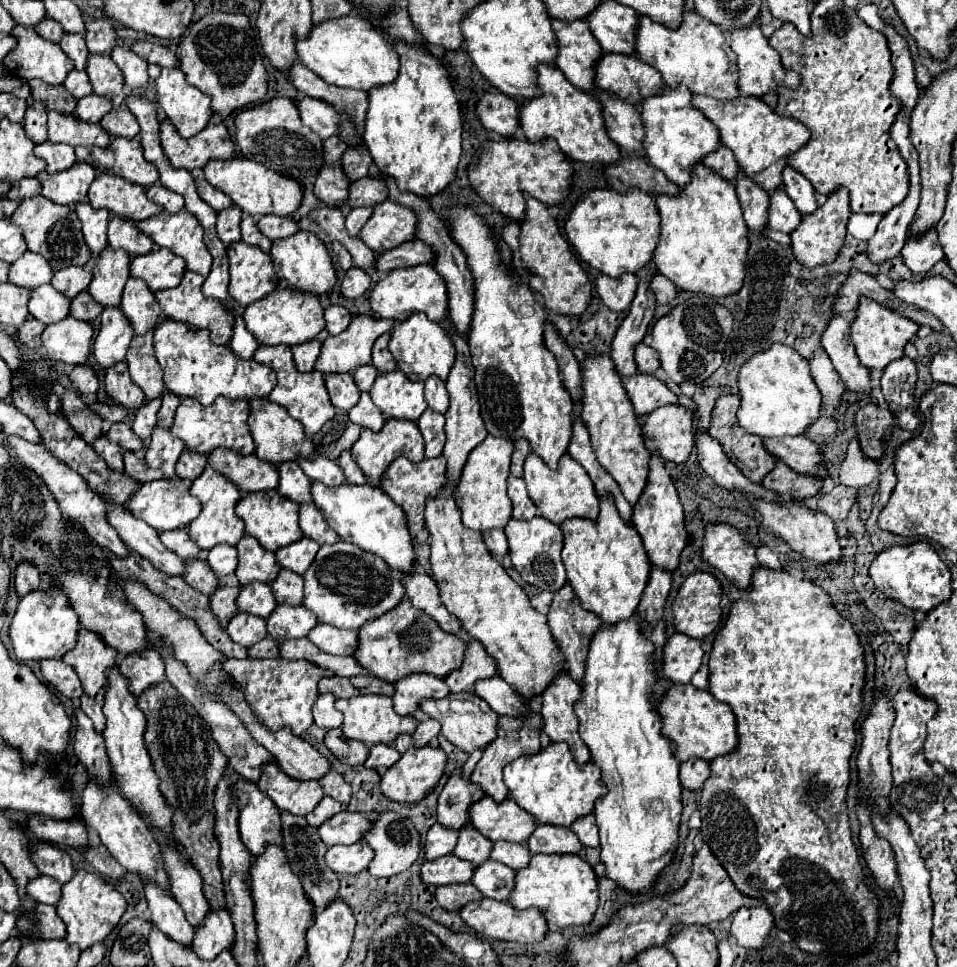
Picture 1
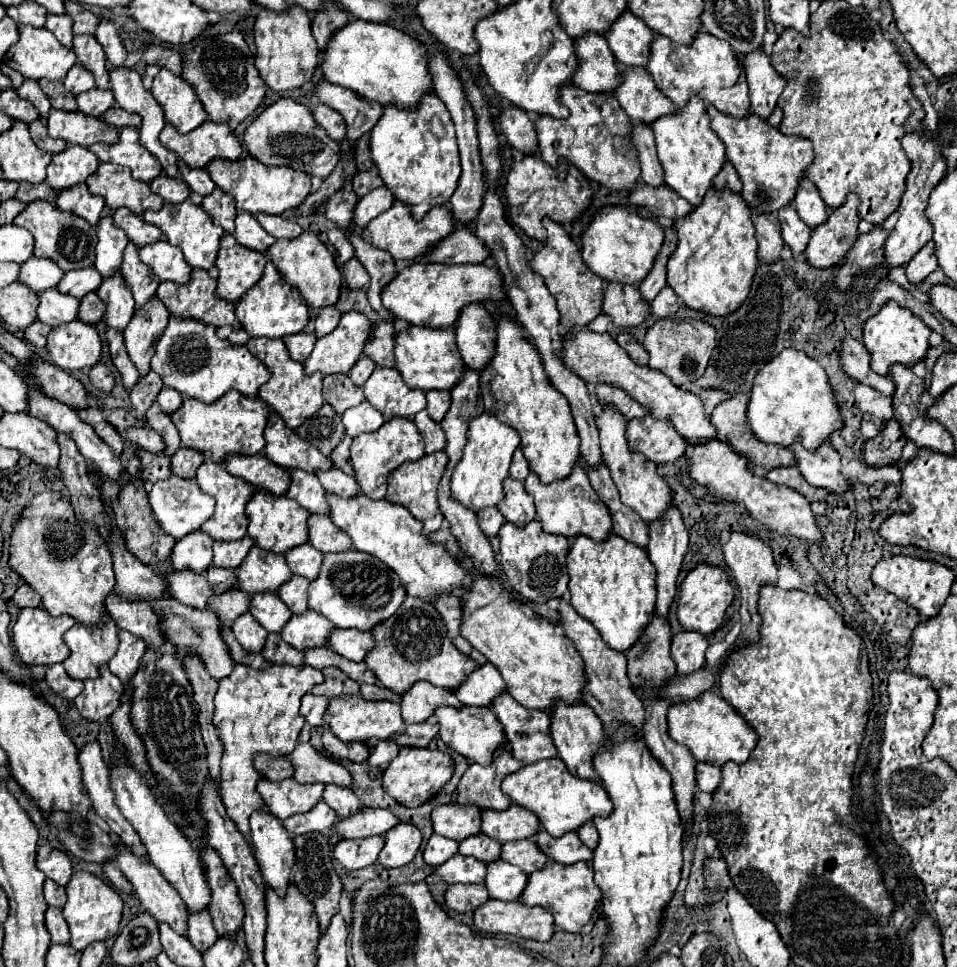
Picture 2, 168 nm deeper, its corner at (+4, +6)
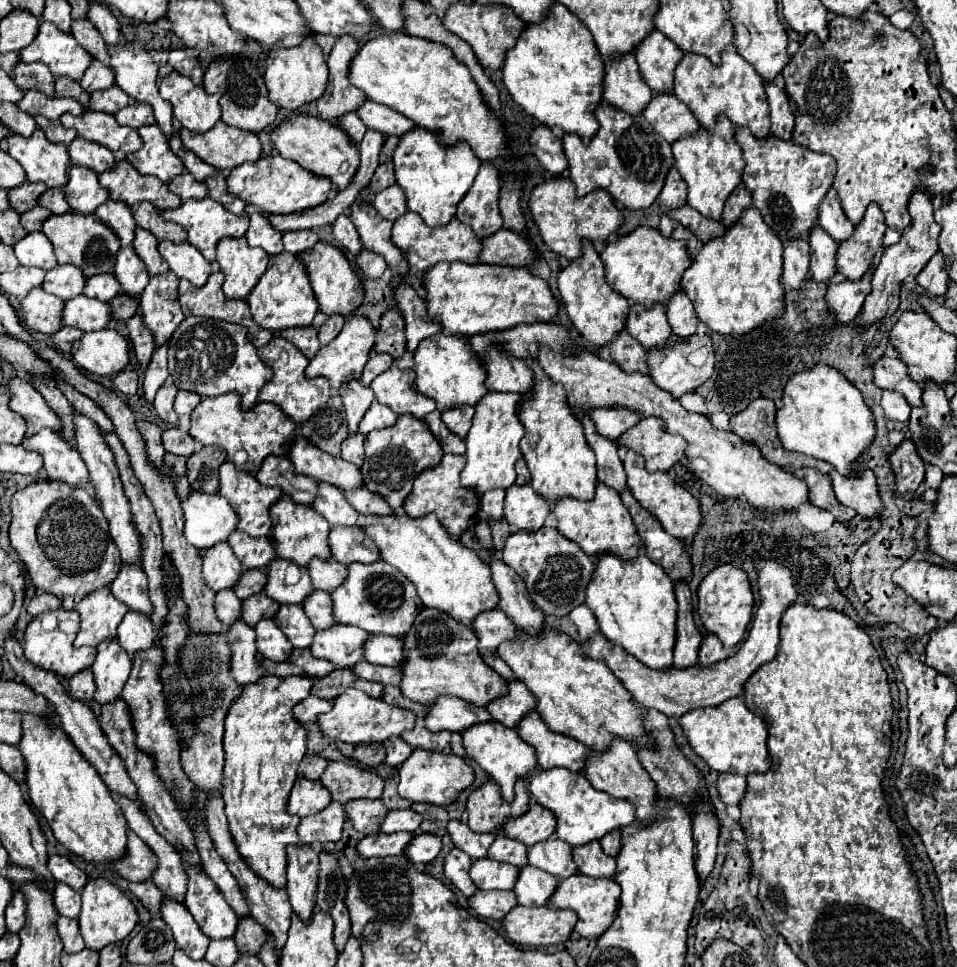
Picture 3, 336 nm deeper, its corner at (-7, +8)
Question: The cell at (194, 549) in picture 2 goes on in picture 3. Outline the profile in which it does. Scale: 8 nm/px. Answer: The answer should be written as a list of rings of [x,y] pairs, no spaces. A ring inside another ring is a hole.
[[[224,544],[224,546],[214,546],[212,550],[204,550],[202,554],[204,554],[202,574],[204,574],[206,584],[214,592],[234,588],[244,572],[244,566],[232,554],[232,548]]]

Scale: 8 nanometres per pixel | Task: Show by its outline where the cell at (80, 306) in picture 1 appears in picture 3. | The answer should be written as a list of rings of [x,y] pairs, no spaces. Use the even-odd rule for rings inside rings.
[[[116,296],[114,300],[110,300],[110,306],[112,306],[112,318],[114,320],[128,320],[136,314],[140,302],[136,298],[130,298],[130,296]]]

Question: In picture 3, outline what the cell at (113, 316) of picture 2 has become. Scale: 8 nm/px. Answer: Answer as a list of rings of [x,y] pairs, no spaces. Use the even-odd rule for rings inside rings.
[[[132,244],[120,248],[116,268],[114,268],[114,276],[122,284],[122,292],[130,294],[134,298],[138,298],[142,294],[144,286],[148,284],[150,276],[148,276],[146,264],[138,258]]]

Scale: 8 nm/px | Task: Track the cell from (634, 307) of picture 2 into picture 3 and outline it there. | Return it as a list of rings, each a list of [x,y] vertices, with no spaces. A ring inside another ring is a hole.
[[[630,306],[630,316],[626,322],[626,330],[632,338],[636,338],[646,350],[664,348],[672,330],[666,320],[664,306],[656,306],[656,310],[644,310],[640,306]]]

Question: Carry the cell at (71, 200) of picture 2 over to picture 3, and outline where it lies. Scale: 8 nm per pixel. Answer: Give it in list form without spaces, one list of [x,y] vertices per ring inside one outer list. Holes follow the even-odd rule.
[[[86,166],[70,168],[70,180],[64,194],[72,210],[80,214],[92,214],[96,206],[108,200],[108,190],[98,184],[98,174]]]

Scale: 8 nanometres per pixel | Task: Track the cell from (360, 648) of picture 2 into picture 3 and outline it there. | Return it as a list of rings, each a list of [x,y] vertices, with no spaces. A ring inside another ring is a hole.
[[[370,636],[366,646],[366,660],[380,666],[398,668],[404,662],[404,642],[400,638]]]

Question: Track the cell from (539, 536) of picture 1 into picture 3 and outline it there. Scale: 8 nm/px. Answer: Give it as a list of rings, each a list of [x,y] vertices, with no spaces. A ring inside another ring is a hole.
[[[540,528],[538,532],[516,532],[506,540],[502,560],[518,576],[522,576],[528,594],[544,614],[568,616],[576,606],[584,604],[586,586],[596,570],[596,560],[584,554],[580,546],[564,538],[554,528]]]

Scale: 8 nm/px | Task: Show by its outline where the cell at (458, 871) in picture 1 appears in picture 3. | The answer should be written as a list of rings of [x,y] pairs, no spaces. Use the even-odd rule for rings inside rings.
[[[482,858],[480,862],[472,862],[470,876],[480,890],[512,890],[518,878],[518,868],[512,864],[496,862],[490,858]]]

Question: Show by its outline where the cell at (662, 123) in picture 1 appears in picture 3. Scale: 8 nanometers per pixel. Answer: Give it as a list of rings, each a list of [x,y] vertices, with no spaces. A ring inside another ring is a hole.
[[[720,114],[718,124],[712,132],[700,130],[694,136],[678,140],[674,142],[672,152],[676,160],[674,166],[688,184],[688,206],[698,210],[704,218],[720,220],[728,196],[742,182],[742,170],[746,166],[740,144],[734,138],[732,122],[726,118],[726,114]]]

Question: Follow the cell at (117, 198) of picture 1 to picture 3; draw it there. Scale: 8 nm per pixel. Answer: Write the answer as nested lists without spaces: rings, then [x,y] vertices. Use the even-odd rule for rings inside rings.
[[[120,160],[110,170],[102,172],[100,184],[110,192],[112,200],[122,200],[128,206],[148,200],[158,210],[168,210],[182,204],[182,200],[172,194],[160,178],[140,174],[128,160]]]

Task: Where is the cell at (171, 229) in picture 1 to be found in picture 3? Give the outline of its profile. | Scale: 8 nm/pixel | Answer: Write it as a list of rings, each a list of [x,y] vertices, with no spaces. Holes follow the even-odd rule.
[[[208,196],[202,198],[202,200],[186,200],[180,208],[174,208],[174,210],[164,210],[162,218],[172,220],[176,224],[182,224],[188,232],[188,242],[194,244],[204,254],[204,258],[208,258],[210,262],[214,262],[214,256],[216,256],[216,242],[224,236],[230,236],[230,238],[244,236],[246,230],[248,230],[248,220],[250,220],[250,216],[246,212],[232,214]]]

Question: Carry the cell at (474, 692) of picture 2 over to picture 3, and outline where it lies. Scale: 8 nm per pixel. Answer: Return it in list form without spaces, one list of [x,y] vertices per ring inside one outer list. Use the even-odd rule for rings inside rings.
[[[514,680],[508,686],[510,686],[508,698],[500,698],[500,702],[492,702],[492,706],[488,706],[488,712],[492,714],[494,722],[500,722],[508,728],[516,728],[528,712],[536,710],[536,698],[520,680]]]

